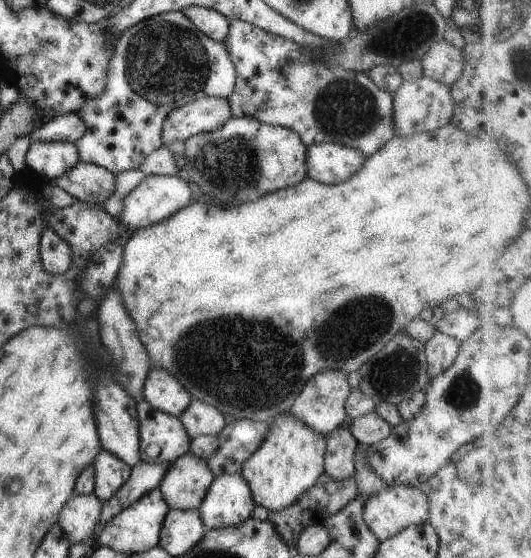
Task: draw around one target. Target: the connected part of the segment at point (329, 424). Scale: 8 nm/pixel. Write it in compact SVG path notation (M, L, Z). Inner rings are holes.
M327 369L315 373L302 386L301 392L292 402L288 414L298 418L316 433L323 436L330 433L330 431L342 425L342 421L346 419L343 405L351 388L346 382L346 378L347 374L337 369Z

